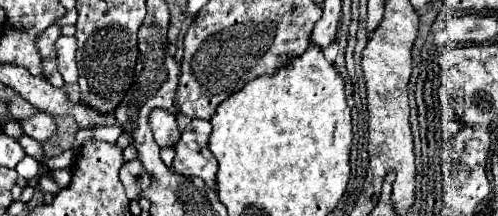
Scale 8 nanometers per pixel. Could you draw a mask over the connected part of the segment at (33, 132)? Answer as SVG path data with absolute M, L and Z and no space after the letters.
M36 113L28 119L20 119L20 127L28 137L32 137L40 143L46 141L56 131L56 125L54 125L52 117L46 115L46 113Z

